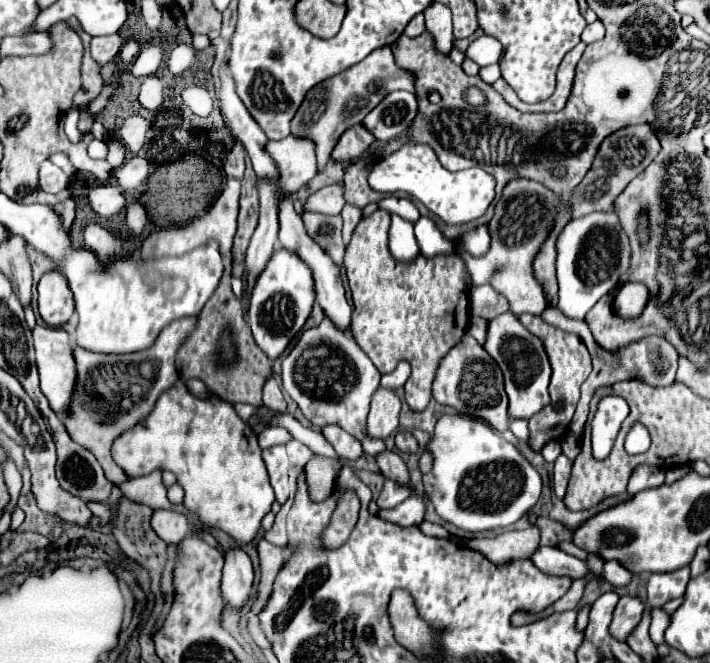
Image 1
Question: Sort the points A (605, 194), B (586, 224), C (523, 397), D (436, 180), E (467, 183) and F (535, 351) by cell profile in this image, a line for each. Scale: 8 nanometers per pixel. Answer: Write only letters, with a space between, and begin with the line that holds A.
A
B
C F
D E

